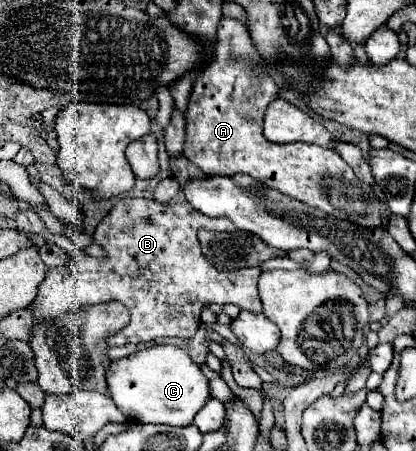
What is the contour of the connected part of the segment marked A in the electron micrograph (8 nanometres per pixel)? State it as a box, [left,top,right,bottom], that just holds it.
[185,19,383,229]

